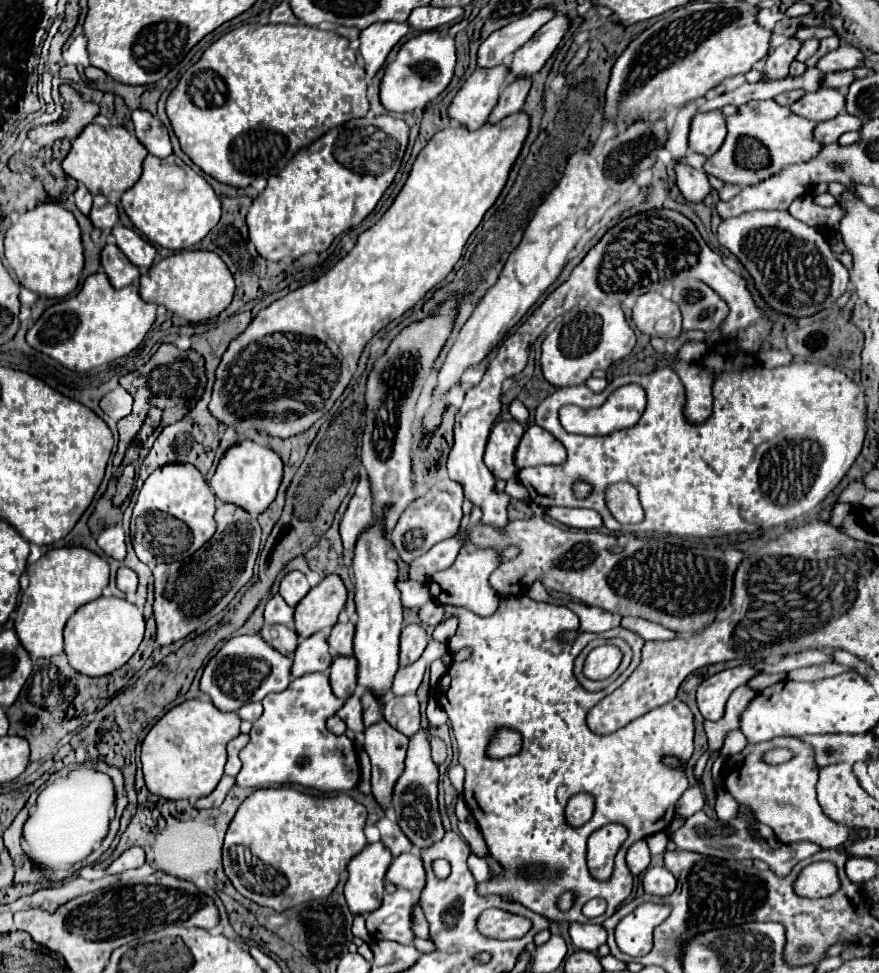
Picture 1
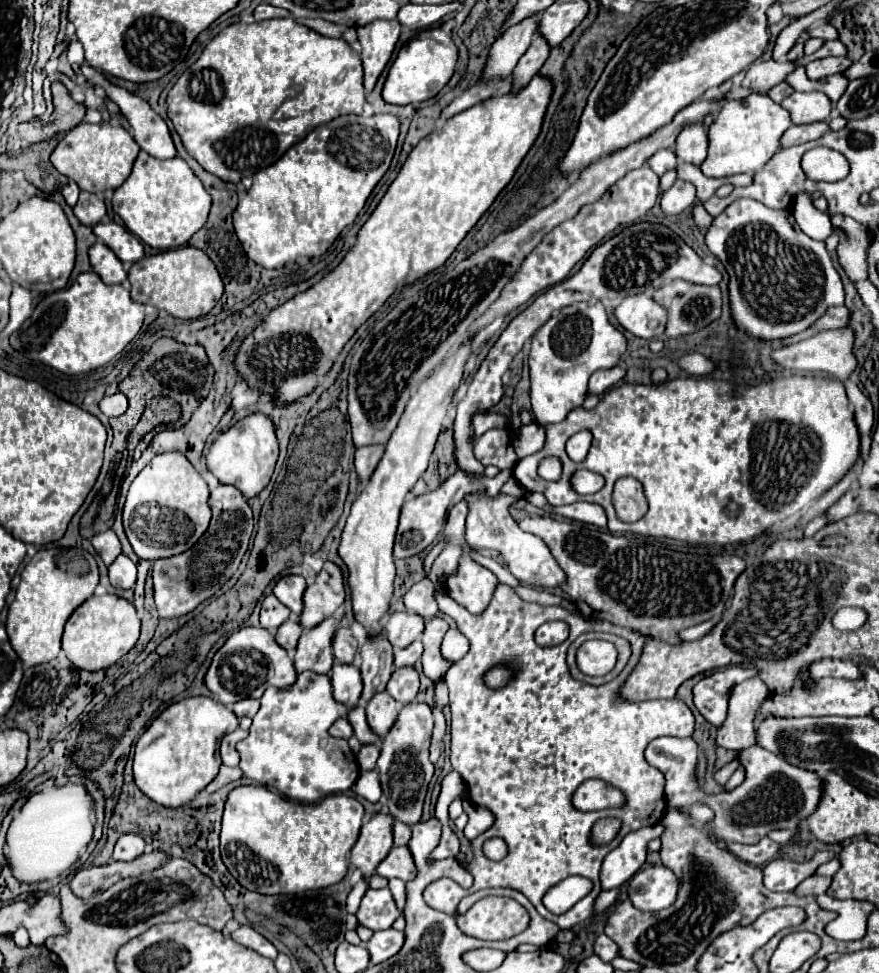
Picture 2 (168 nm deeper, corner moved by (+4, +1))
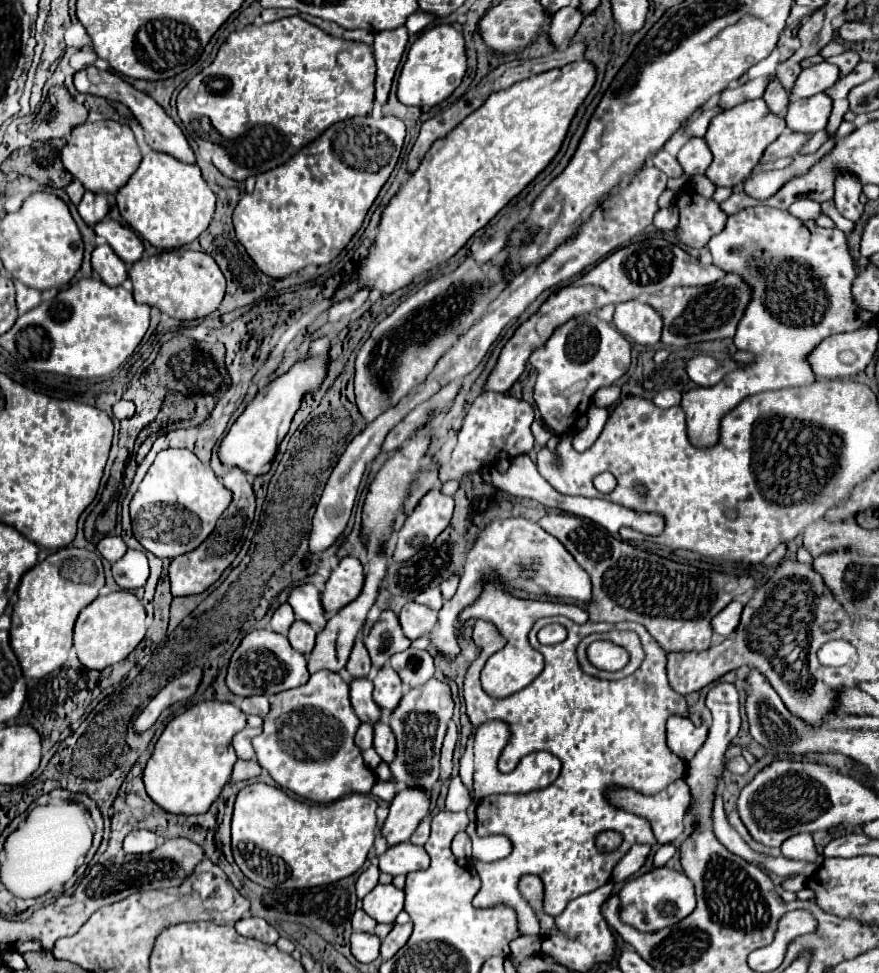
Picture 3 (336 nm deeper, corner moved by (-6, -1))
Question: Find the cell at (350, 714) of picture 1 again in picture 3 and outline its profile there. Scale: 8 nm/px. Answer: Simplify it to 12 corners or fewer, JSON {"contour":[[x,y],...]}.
{"contour":[[384,721],[374,725],[374,749],[388,765],[396,739]]}

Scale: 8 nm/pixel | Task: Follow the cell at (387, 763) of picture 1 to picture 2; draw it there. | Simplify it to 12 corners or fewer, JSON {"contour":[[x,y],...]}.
{"contour":[[384,691],[366,705],[370,729],[384,737],[398,719],[398,703]]}

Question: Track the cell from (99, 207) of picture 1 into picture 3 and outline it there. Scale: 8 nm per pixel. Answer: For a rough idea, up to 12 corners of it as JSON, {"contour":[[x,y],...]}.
{"contour":[[86,191],[78,213],[86,225],[108,215],[104,193]]}

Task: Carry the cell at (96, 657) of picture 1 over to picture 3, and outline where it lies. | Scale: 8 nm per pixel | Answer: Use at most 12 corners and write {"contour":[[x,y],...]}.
{"contour":[[130,591],[96,597],[74,627],[88,669],[124,661],[146,635]]}

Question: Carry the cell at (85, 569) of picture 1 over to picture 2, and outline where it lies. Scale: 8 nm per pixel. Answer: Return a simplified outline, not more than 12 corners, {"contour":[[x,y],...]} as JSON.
{"contour":[[40,549],[6,631],[26,665],[60,653],[64,623],[98,585],[80,549]]}

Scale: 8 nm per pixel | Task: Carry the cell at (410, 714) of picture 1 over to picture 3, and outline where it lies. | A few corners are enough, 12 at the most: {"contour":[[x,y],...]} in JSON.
{"contour":[[408,647],[390,657],[404,687],[426,683],[434,675],[428,651]]}

